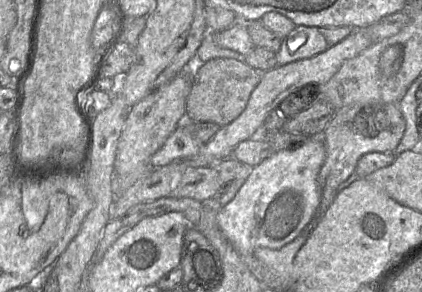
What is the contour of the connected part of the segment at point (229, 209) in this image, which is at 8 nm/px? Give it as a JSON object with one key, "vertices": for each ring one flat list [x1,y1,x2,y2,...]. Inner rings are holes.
{"vertices":[[309,137,300,147,275,151,253,168,235,197,218,212,218,226,241,255,259,247,280,249,293,241,319,209,318,174,326,157,321,137]]}

